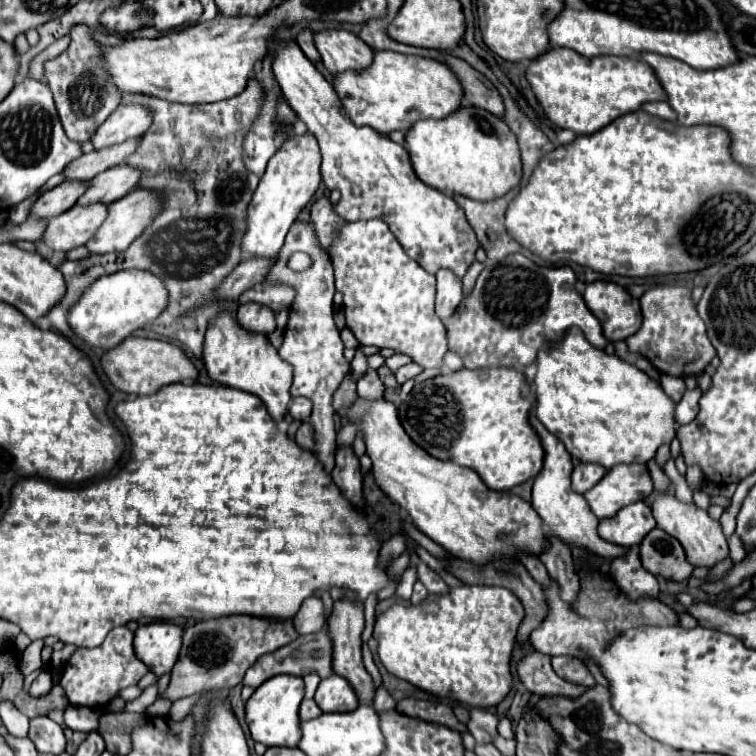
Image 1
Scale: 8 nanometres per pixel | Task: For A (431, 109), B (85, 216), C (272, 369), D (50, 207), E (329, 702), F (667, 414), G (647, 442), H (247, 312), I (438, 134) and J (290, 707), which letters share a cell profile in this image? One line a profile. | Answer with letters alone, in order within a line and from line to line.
A
B
C
D
E
F G
H
I
J

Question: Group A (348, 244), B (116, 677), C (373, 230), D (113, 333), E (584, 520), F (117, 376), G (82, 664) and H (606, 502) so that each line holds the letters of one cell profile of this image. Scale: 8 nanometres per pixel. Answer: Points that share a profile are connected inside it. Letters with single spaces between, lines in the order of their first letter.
A C
B G
D
E
F
H

